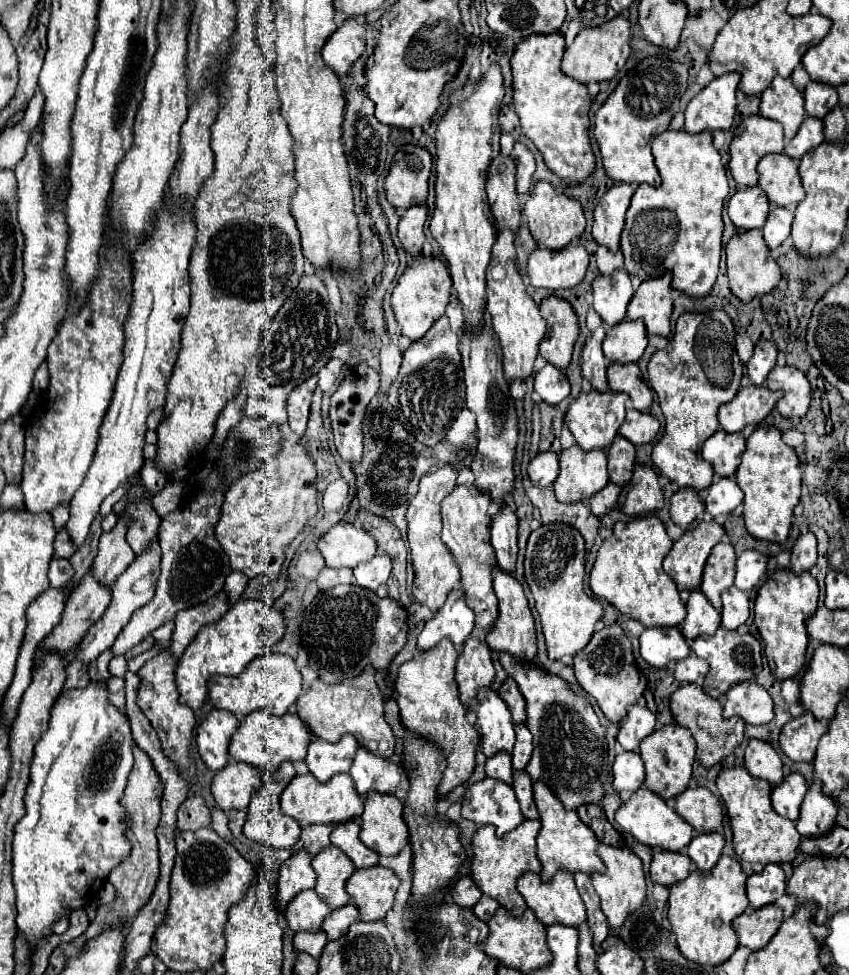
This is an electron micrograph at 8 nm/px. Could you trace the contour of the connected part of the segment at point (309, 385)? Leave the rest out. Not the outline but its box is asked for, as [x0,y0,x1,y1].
[288,377,318,437]

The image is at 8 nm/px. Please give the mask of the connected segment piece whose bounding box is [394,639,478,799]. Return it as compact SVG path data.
M442 639L436 647L418 653L414 659L404 663L398 669L398 677L394 683L394 699L400 707L402 725L422 739L434 743L448 761L438 785L438 795L442 799L472 775L478 747L478 733L466 719L466 709L460 701L458 685L454 679L456 659L456 647L450 645L448 639Z

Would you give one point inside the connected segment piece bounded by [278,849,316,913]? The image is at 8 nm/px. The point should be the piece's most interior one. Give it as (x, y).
(296, 874)

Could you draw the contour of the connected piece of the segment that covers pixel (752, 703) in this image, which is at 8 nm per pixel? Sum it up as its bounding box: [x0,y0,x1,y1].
[724,679,774,725]

